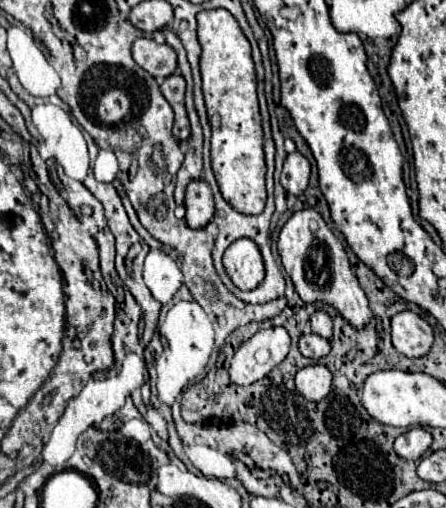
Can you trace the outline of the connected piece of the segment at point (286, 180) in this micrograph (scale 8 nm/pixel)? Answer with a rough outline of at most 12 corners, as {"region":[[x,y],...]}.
{"region":[[299,152],[287,156],[281,186],[301,196],[309,184],[311,166]]}

